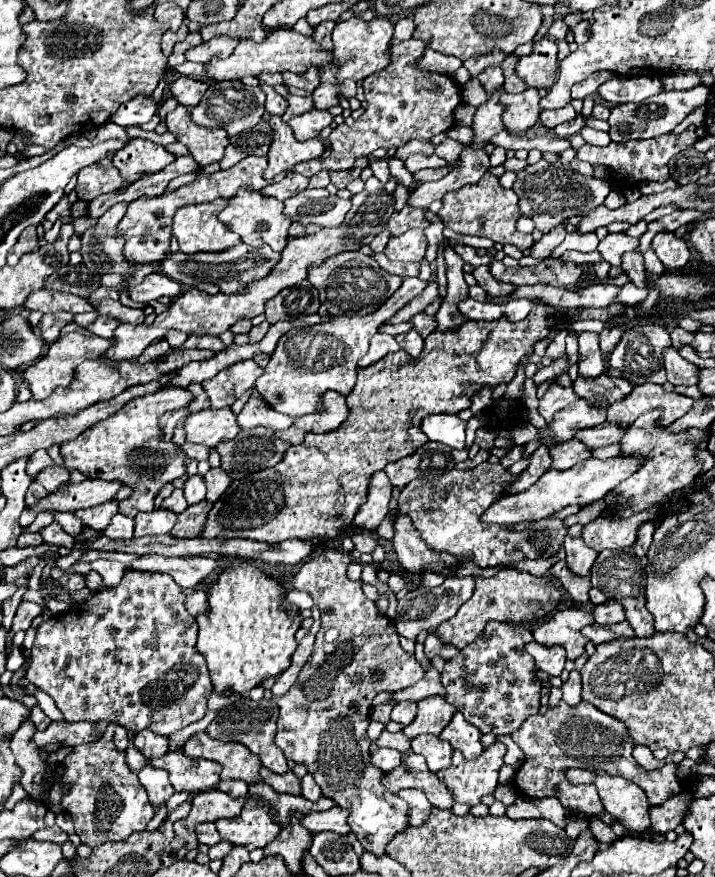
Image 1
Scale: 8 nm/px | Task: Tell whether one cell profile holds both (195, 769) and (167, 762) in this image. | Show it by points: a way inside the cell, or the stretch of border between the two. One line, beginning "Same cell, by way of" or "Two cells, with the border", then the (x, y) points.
Same cell, by way of (181, 767)

